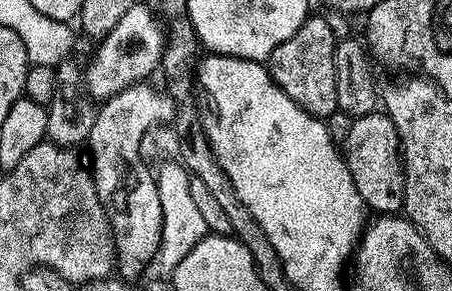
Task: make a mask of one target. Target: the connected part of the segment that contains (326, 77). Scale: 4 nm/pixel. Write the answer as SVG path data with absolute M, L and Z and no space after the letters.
M325 17L314 18L306 18L300 29L296 29L296 33L292 33L288 41L284 41L284 45L276 45L268 60L268 70L274 84L284 93L288 93L288 97L292 97L292 101L296 101L300 109L325 121L333 111L338 110L334 60L336 36Z

